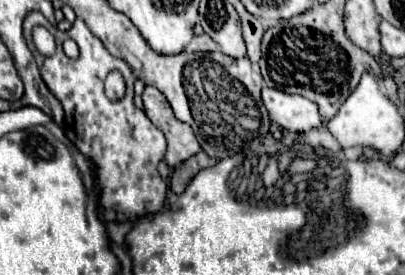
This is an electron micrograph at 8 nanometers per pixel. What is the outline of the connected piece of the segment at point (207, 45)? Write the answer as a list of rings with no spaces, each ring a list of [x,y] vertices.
[[[208,34],[194,36],[190,44],[186,44],[184,48],[184,52],[212,52],[212,50],[216,50],[216,42]]]

